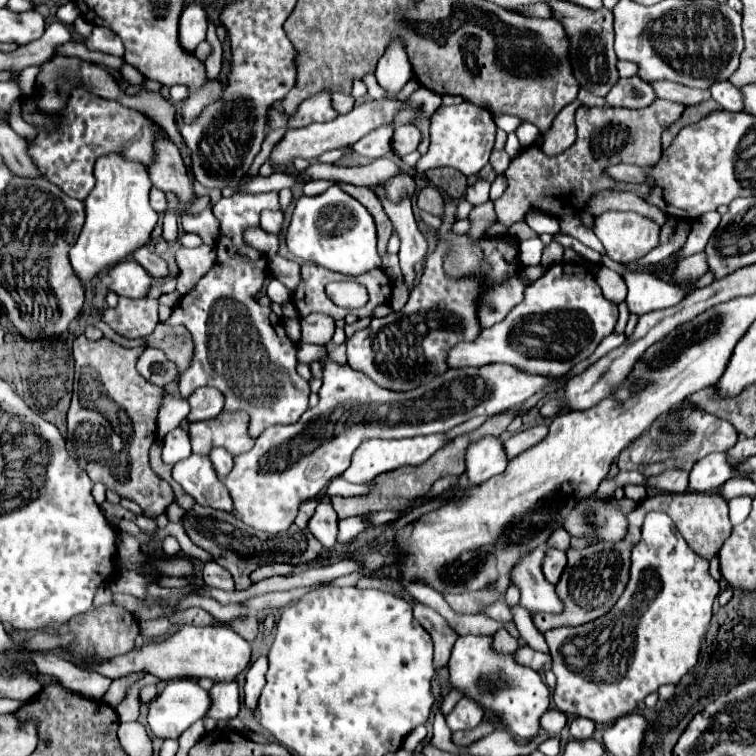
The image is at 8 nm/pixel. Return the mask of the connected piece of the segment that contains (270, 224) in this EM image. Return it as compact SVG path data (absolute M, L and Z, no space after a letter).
M263 211L261 213L261 229L267 233L279 233L283 225L283 213L281 211Z

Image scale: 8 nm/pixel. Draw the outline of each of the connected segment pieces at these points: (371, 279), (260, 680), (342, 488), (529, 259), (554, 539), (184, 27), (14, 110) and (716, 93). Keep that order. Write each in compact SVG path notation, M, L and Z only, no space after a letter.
M371 269L367 273L363 273L359 277L361 283L367 285L369 289L369 303L361 309L355 311L355 315L361 319L361 317L373 317L373 311L379 307L379 305L387 305L391 301L391 291L393 291L393 283L391 279L387 277L387 273L383 269Z
M259 657L255 663L251 663L251 667L247 671L243 691L245 691L245 705L251 711L257 709L257 699L265 685L265 673L267 673L267 657Z
M337 477L337 479L333 479L327 485L325 495L327 497L335 497L335 495L363 495L367 491L369 491L369 487L365 487L365 485L353 485L353 483L347 483L347 481Z
M539 236L519 243L518 260L523 266L537 265L540 263L544 244Z
M559 527L559 529L555 529L555 533L551 535L551 541L547 541L547 543L549 543L549 547L567 551L569 545L571 545L571 535L569 535L563 527Z
M191 1L179 21L179 41L183 41L185 49L193 49L205 39L207 23L209 23L209 13L203 3Z
M17 100L11 107L11 115L9 119L10 127L25 140L33 139L36 135L36 130L32 125L25 123L20 115L21 104Z
M717 81L715 85L711 85L711 97L723 105L727 111L743 111L743 103L741 103L741 93L737 87L733 87L729 81Z

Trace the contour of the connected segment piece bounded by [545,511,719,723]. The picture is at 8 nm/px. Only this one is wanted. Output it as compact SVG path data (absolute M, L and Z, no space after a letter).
M651 511L651 513L645 517L643 529L641 529L641 541L633 547L631 563L633 563L633 565L631 565L631 579L629 579L629 583L627 583L627 587L625 587L621 599L615 603L615 607L613 607L607 615L603 615L603 617L599 617L599 619L595 619L595 621L591 621L591 623L587 623L587 625L579 625L579 627L555 627L555 629L549 629L549 631L545 633L545 641L547 641L549 653L551 653L551 657L553 657L551 671L553 671L555 677L557 677L557 687L555 687L555 693L553 693L553 701L555 701L557 709L563 711L563 713L567 713L567 715L587 717L587 719L591 719L591 721L595 721L595 723L611 723L611 721L615 721L615 719L619 719L619 717L631 713L639 701L643 701L649 693L657 693L657 689L659 689L661 685L677 685L677 683L683 679L683 675L685 675L691 667L695 667L695 663L697 663L697 655L699 655L703 637L705 637L705 633L707 633L707 629L709 629L709 621L711 621L711 617L713 617L713 613L711 613L713 599L715 599L717 593L719 593L719 583L709 575L709 561L703 559L703 557L699 557L699 555L685 543L685 539L683 539L681 533L677 531L677 527L675 527L675 523L671 521L669 515L659 513L659 511Z

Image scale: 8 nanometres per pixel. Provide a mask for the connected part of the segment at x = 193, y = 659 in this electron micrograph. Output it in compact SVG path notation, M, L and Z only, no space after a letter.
M185 625L181 627L181 631L177 631L173 637L165 641L147 643L141 649L133 649L131 653L123 657L115 657L101 665L93 663L89 665L89 669L95 669L111 679L125 677L133 671L147 671L157 675L163 681L209 677L215 683L221 683L221 681L233 681L249 663L251 663L251 643L245 641L235 631L219 629L219 627L187 627Z

